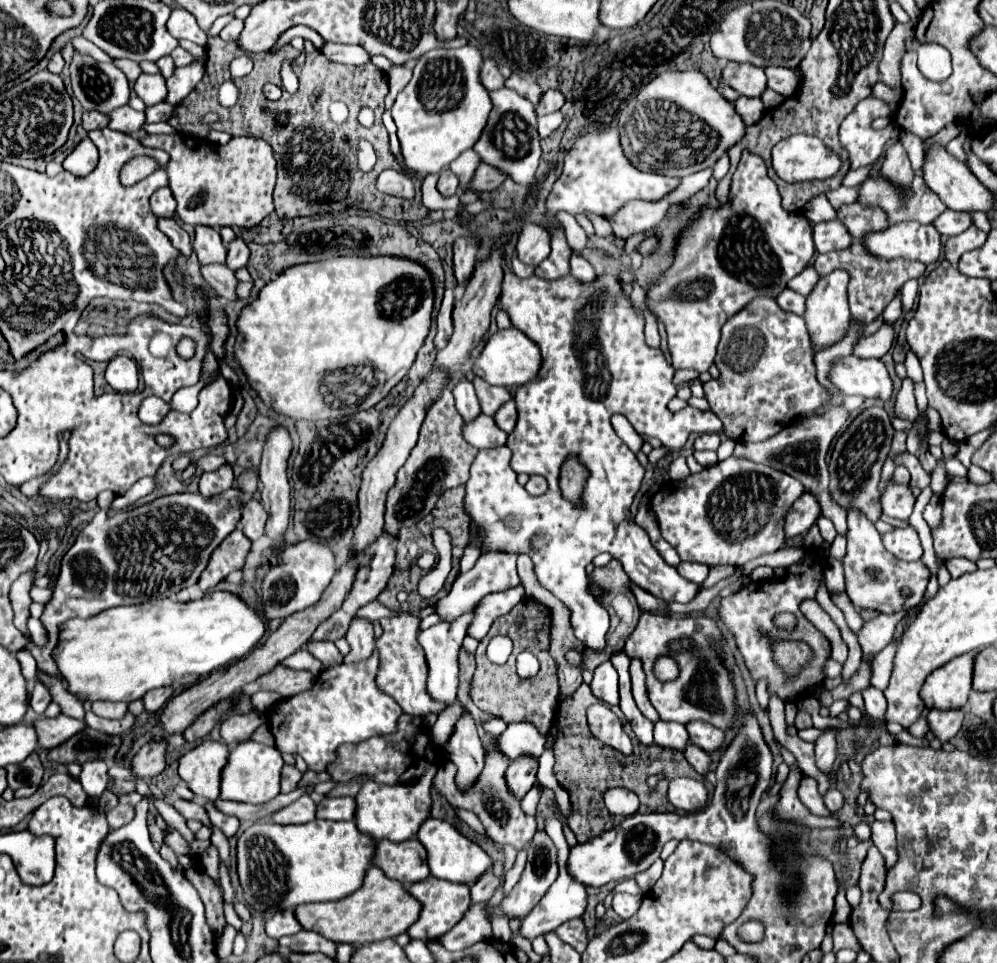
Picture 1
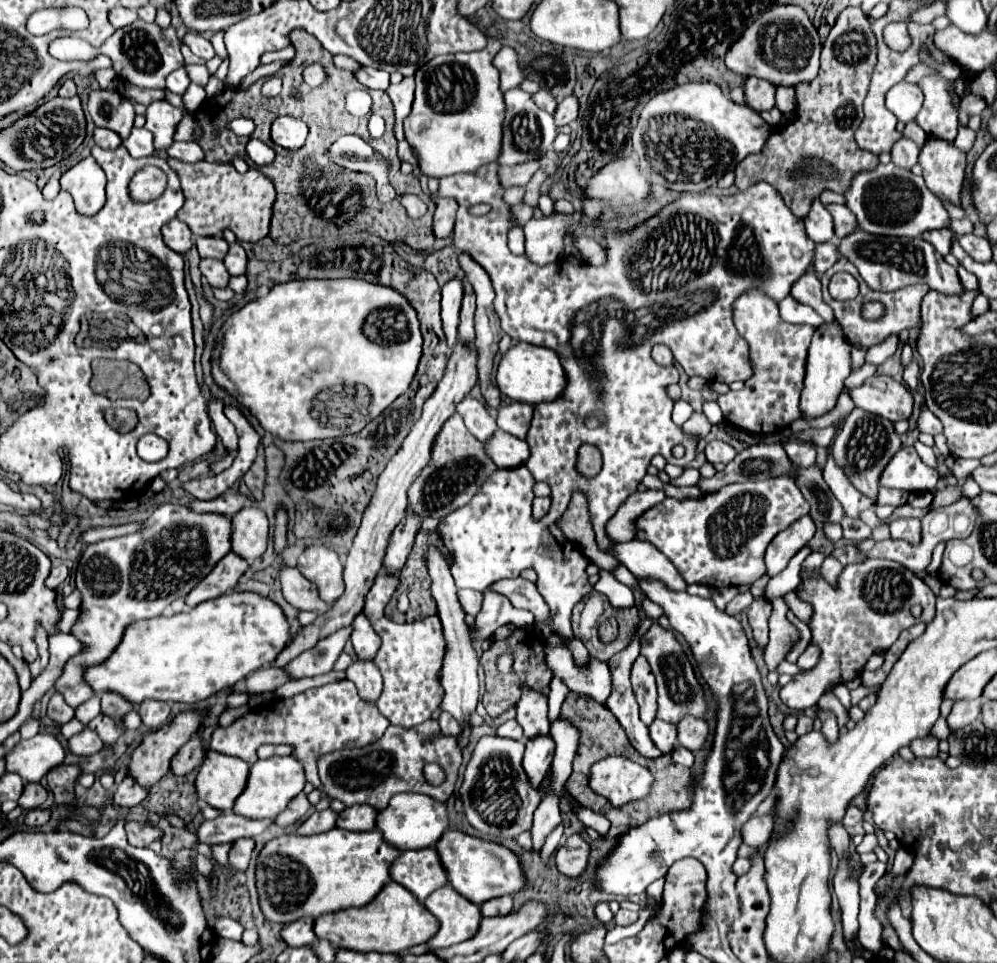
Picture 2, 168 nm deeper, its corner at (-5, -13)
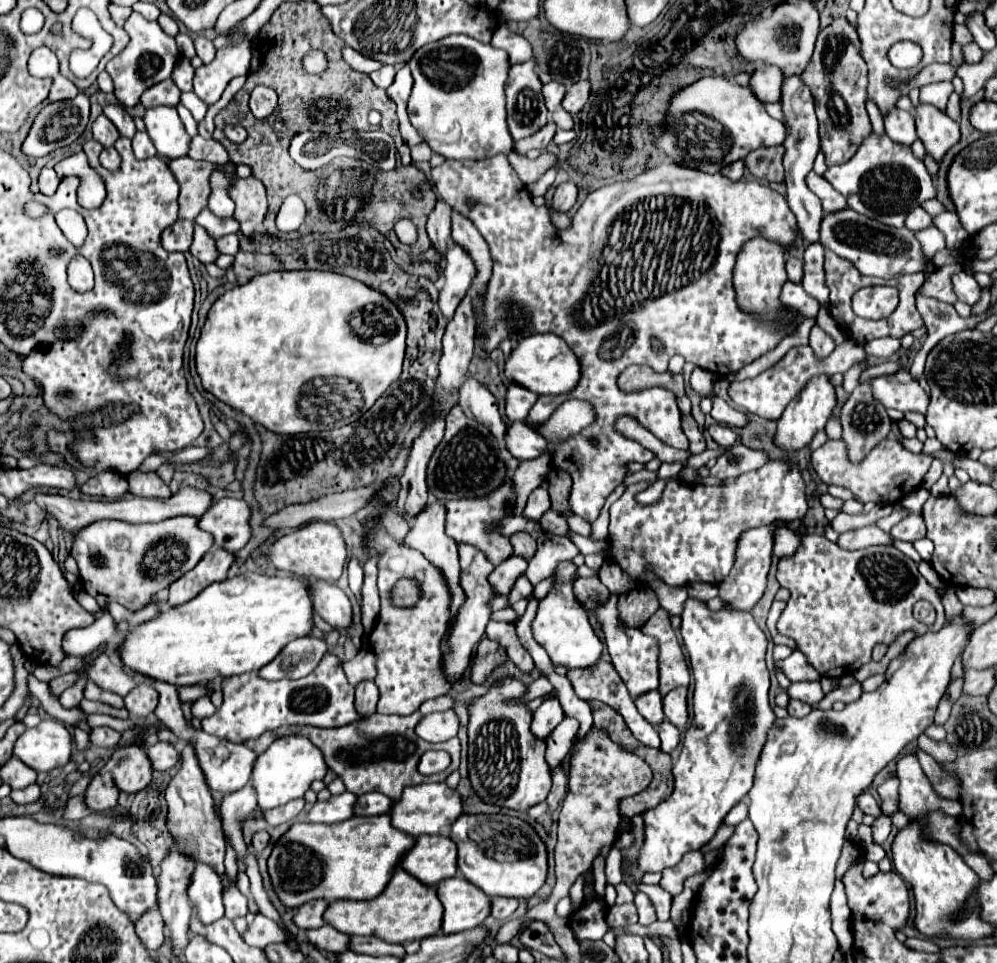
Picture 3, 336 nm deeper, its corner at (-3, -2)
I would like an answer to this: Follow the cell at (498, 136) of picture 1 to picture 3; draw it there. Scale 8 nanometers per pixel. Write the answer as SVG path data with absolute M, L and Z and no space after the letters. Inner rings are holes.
M535 60L515 64L509 68L505 84L507 92L507 124L515 142L533 136L549 122L541 82L535 74Z

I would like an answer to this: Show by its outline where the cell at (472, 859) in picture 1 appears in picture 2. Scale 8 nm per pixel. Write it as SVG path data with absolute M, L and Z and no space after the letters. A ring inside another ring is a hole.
M447 829L437 843L437 851L447 869L449 883L453 885L453 889L457 889L457 893L461 893L463 897L477 905L495 897L517 895L519 891L525 889L525 873L519 857L497 841L487 841L471 837L463 831Z

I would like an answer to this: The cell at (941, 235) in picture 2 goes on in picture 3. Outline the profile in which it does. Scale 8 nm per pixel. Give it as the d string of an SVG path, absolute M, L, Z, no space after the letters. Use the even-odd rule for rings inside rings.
M919 208L919 210L911 210L911 214L907 216L905 226L907 226L909 230L913 230L913 232L919 232L919 230L931 228L931 226L933 226L933 218L931 218L923 208Z

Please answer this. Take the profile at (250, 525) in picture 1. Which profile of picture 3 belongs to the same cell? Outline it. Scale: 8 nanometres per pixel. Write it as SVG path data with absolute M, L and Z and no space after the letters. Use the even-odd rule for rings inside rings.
M243 498L217 500L207 514L201 516L199 528L209 530L215 538L215 546L229 552L239 552L251 540L251 506Z

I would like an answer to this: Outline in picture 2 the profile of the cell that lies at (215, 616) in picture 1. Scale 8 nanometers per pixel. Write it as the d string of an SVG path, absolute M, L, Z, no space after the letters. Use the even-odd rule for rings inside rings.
M253 591L225 593L221 597L203 601L201 605L189 611L181 611L177 615L153 617L129 625L123 635L123 641L113 651L113 655L105 663L97 667L89 667L85 671L85 681L93 687L95 693L115 691L135 705L139 705L143 699L159 699L159 701L171 699L177 703L195 705L211 697L213 693L233 687L249 673L261 667L269 667L277 659L277 655L287 647L291 639L289 627L291 625L283 609L269 597L263 597Z

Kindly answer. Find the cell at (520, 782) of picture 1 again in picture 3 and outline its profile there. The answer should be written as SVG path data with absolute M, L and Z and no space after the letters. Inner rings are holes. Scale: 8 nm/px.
M549 698L545 700L537 712L533 714L533 722L531 722L531 734L537 738L537 740L545 740L551 730L555 730L555 726L563 720L563 710L561 710L561 704L555 698Z

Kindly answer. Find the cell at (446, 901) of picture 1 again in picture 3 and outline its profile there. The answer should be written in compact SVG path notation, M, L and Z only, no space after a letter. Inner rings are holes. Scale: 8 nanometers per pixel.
M459 874L439 882L437 896L445 908L443 934L471 930L489 916L489 896Z

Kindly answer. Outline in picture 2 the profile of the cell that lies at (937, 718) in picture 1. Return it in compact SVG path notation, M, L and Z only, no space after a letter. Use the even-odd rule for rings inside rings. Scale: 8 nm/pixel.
M981 699L973 701L955 701L953 711L947 717L947 723L951 729L959 729L963 725L973 723L981 715Z

